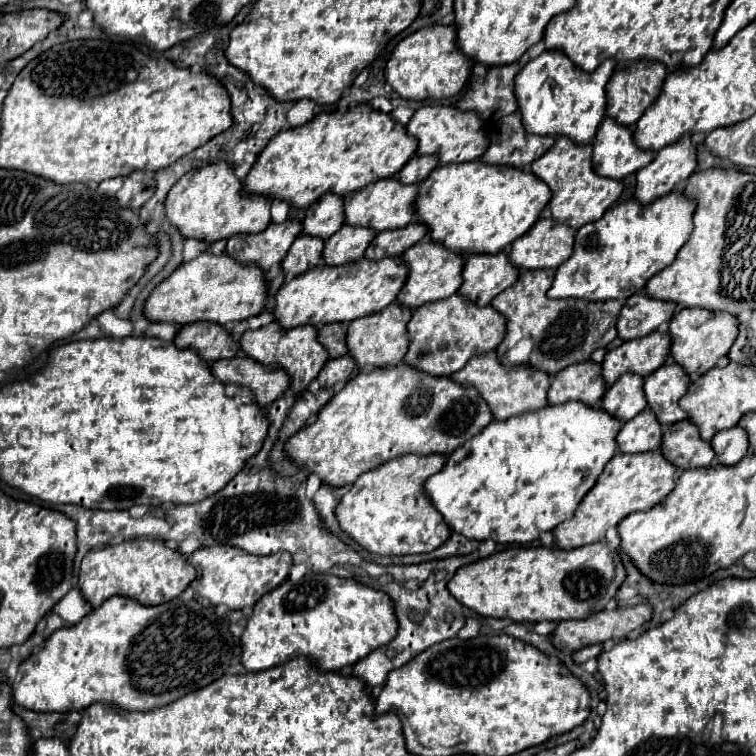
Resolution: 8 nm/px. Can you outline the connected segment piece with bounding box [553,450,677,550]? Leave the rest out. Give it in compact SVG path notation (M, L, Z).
M637 452L637 454L617 454L609 460L603 474L599 476L595 488L583 498L575 516L567 522L561 522L555 532L555 546L557 548L579 548L585 544L605 540L605 532L611 526L617 526L625 516L639 510L649 510L657 502L661 502L675 486L675 472L677 466L667 462L667 458L659 452Z

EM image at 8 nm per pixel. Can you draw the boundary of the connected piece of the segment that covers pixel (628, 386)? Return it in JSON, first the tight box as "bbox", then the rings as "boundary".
{"bbox":[601,376,647,422],"boundary":[[[623,376],[623,380],[617,380],[605,392],[601,400],[601,408],[623,422],[643,412],[647,408],[647,400],[643,400],[643,378]]]}

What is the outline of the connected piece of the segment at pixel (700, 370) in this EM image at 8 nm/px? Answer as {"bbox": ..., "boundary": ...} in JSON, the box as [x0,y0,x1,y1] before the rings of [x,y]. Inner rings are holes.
{"bbox":[669,306,739,374],"boundary":[[[678,306],[675,316],[669,324],[669,332],[673,336],[671,358],[687,370],[687,374],[705,374],[711,370],[721,356],[725,356],[739,334],[739,320],[737,316],[723,314],[723,312],[707,312],[703,308],[687,308]]]}

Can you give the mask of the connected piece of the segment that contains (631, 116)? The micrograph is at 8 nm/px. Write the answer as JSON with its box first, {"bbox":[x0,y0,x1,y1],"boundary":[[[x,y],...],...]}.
{"bbox":[607,60,667,126],"boundary":[[[635,60],[635,64],[627,64],[627,68],[619,68],[615,70],[611,82],[607,84],[607,116],[615,118],[619,124],[625,126],[633,126],[639,116],[647,110],[647,106],[651,106],[651,102],[655,102],[655,98],[659,96],[659,88],[663,84],[667,76],[667,68],[663,68],[663,64],[653,62],[647,64],[645,60]]]}

